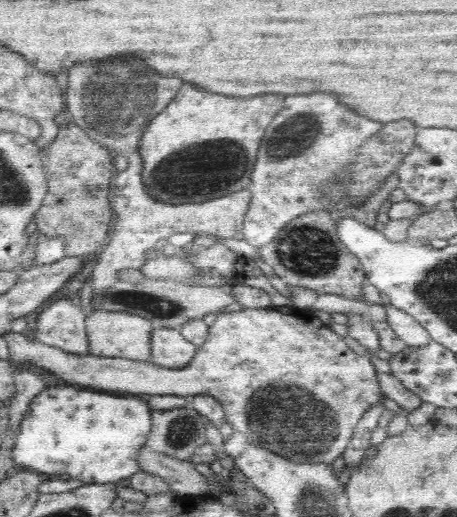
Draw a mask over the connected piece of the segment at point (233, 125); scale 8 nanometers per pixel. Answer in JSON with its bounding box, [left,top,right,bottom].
[140,83,282,204]

